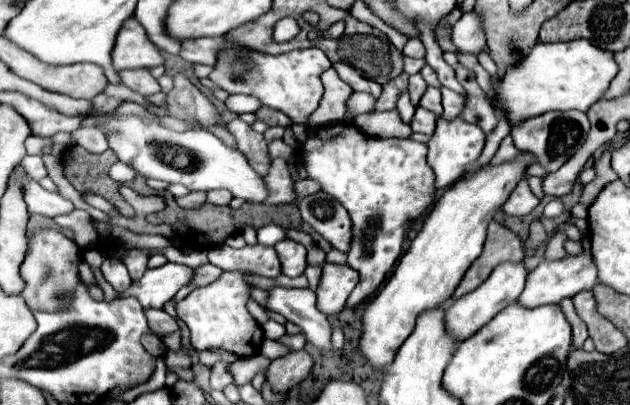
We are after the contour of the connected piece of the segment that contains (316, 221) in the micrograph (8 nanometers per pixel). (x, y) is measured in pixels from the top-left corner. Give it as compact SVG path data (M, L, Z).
M317 192L305 196L299 202L299 210L303 220L311 224L325 240L331 242L341 252L349 252L351 248L351 218L339 200L331 194Z

